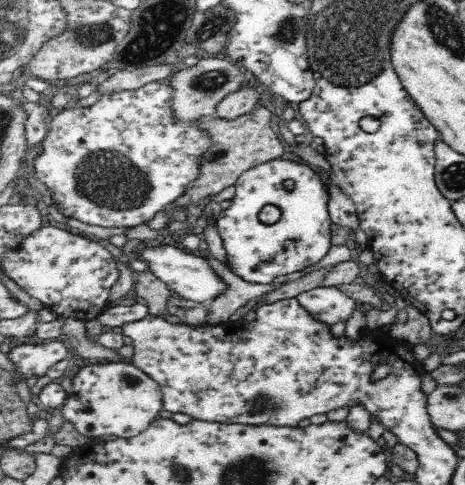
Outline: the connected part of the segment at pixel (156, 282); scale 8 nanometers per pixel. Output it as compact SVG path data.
M151 271L137 273L138 279L134 283L133 295L146 303L148 313L153 316L160 316L173 324L186 323L181 317L168 314L167 303L170 297L170 289L166 283L160 281Z

